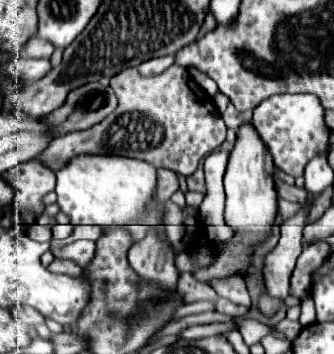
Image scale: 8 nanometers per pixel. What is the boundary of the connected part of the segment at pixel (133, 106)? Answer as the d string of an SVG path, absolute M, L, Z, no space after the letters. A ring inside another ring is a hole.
M172 65L154 77L142 77L138 69L132 67L114 75L110 87L118 97L118 107L104 121L86 131L74 131L52 139L34 159L56 173L78 155L120 155L142 159L154 167L178 171L180 175L192 175L200 159L220 147L226 139L226 125L214 99L198 87L182 65Z

